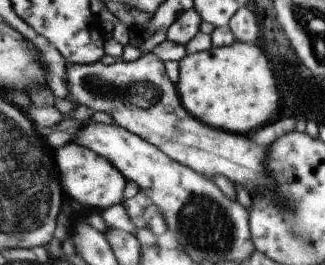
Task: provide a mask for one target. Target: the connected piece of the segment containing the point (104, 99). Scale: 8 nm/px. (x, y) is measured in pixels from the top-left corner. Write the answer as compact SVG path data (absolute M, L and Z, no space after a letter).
M147 52L146 55L140 56L137 60L127 62L115 62L114 64L105 65L105 63L94 63L91 65L81 65L67 62L67 73L69 73L69 101L77 105L86 105L93 112L103 111L110 115L116 124L140 135L144 140L155 147L161 148L171 158L195 169L197 173L212 178L214 175L224 175L233 184L242 185L251 195L265 191L271 187L271 179L267 175L267 157L269 157L269 145L259 145L250 135L236 134L221 130L220 128L211 127L197 119L188 108L184 106L180 98L180 92L169 77L166 66L168 63L161 61L159 55Z

